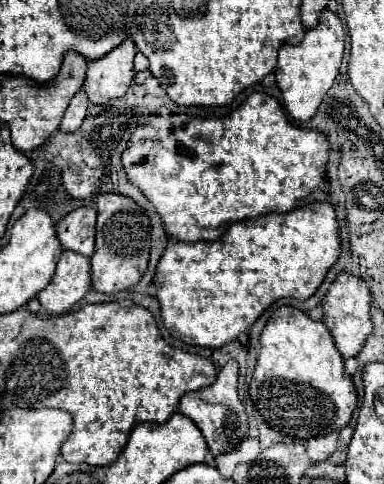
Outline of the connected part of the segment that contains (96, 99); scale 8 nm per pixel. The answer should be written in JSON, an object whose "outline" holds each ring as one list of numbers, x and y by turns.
{"outline":[[129,36,121,42,121,46,87,64,87,78,83,90,89,96,89,102,105,104,111,98,125,96,127,88,135,78,135,54,137,46,133,42,133,36]]}

